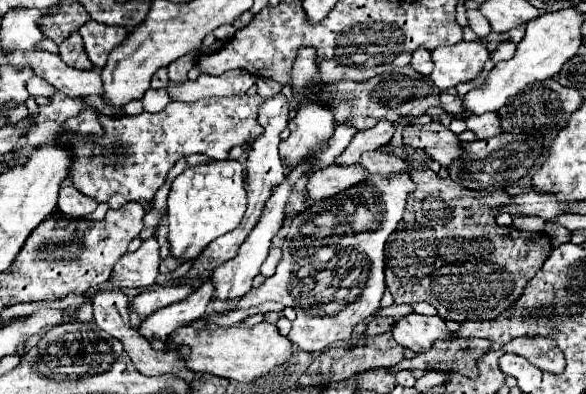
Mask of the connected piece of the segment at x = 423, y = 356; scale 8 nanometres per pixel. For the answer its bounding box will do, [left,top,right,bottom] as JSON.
[385,338,489,376]

